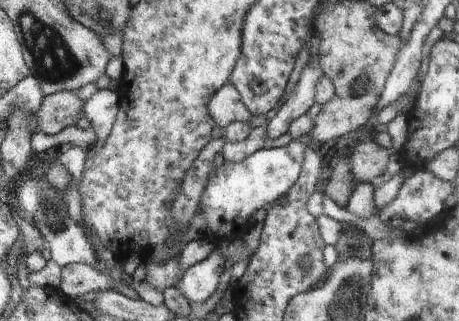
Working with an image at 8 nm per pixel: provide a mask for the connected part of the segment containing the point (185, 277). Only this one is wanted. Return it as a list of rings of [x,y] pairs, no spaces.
[[[214,249],[202,262],[183,272],[176,287],[189,302],[206,302],[216,292],[222,270],[224,258]]]

